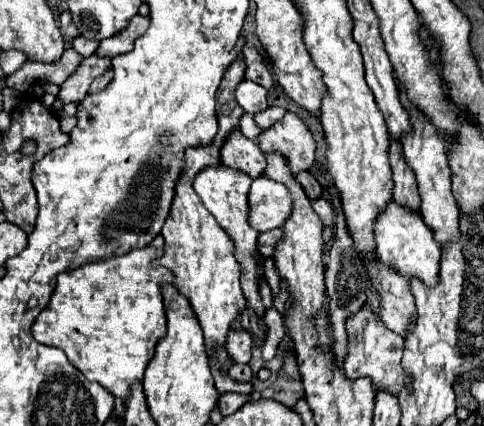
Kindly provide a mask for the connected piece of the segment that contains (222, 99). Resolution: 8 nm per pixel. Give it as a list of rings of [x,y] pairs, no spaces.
[[[240,36],[236,42],[236,60],[232,62],[232,66],[228,66],[228,70],[222,78],[220,90],[216,92],[216,106],[218,106],[216,114],[218,114],[218,124],[220,124],[218,134],[214,136],[212,144],[186,150],[186,166],[180,174],[178,184],[176,184],[176,196],[172,202],[170,216],[162,228],[162,236],[166,240],[164,256],[158,260],[158,264],[166,266],[174,272],[174,286],[180,290],[180,294],[184,294],[190,300],[190,304],[196,312],[196,318],[204,330],[206,348],[208,348],[208,352],[214,354],[214,358],[220,366],[230,362],[228,354],[224,350],[224,340],[226,340],[228,328],[232,328],[232,326],[240,328],[240,314],[246,308],[246,298],[240,288],[242,268],[234,258],[232,240],[220,228],[220,224],[212,218],[212,214],[204,208],[200,198],[194,194],[192,184],[194,184],[194,178],[200,170],[204,170],[208,166],[220,166],[220,148],[222,148],[224,140],[230,136],[230,132],[240,126],[240,118],[242,118],[244,110],[240,110],[240,104],[236,102],[234,92],[236,92],[236,86],[244,80],[244,62],[240,58],[240,50],[244,48],[244,44],[246,44],[246,40]]]

